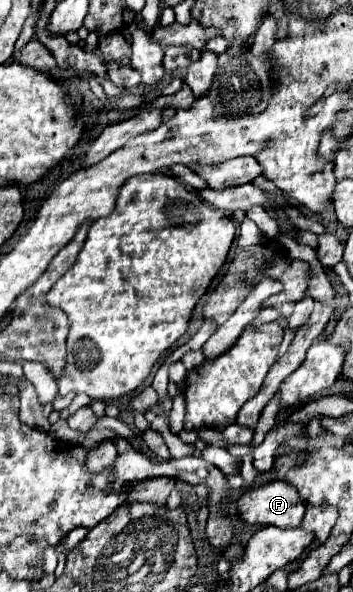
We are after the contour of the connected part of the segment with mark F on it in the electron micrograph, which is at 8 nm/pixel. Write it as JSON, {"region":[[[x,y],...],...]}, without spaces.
{"region":[[[267,482],[259,490],[247,490],[237,500],[237,514],[249,526],[299,526],[305,502],[287,482]]]}

